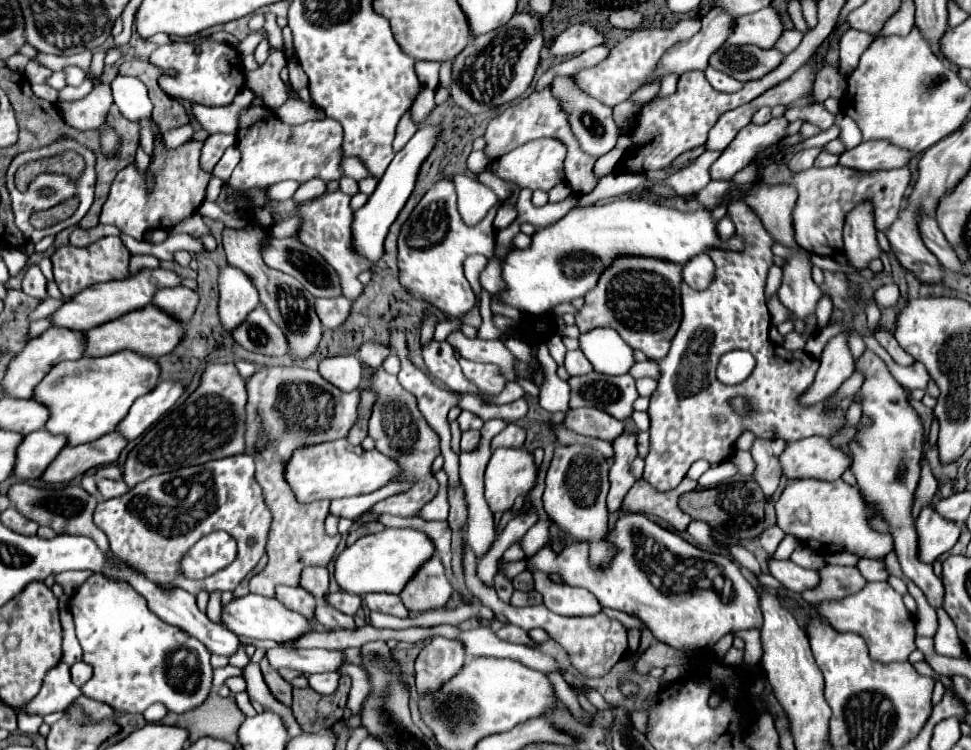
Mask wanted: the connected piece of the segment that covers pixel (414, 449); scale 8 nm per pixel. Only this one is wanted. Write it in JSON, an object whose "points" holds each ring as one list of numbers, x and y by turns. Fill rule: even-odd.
{"points":[[378,369,374,375,374,381,372,381,372,387,378,391,378,401,372,409,368,435,374,439,376,449,380,449,380,453,384,453,386,457,392,457,394,461,398,461,400,469,404,469,404,473,400,473,400,477,396,481,400,481,400,483,412,481,412,487,404,493,398,493,394,497,388,497,388,499,376,503,366,513,378,515,378,517,386,515,386,513,414,517,420,513,420,509,426,503,430,503,436,497,438,487,440,487,436,477,430,473,432,461,440,455,440,437,428,425,424,415,420,413,420,409,416,405,416,397,412,393,408,393,406,389,402,389,402,385,398,383,398,379,394,375]]}

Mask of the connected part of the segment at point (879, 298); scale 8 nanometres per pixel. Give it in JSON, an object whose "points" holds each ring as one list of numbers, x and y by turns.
{"points":[[896,283,884,285,884,287,876,289,876,293,874,293,874,299,880,307,894,307,899,298,900,292,899,288,896,287]]}

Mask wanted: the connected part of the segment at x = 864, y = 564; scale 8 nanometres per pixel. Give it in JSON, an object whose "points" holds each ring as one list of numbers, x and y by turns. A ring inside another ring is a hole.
{"points":[[858,559,858,565,856,565,862,573,862,577,866,581,886,581,888,579,888,571,884,567,884,563,880,559]]}

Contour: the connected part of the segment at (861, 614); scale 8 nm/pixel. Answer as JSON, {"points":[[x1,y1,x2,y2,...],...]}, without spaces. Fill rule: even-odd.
{"points":[[866,583,860,593,848,595,838,601,820,601,814,605,816,613,824,617,832,629,850,631,864,637,872,661,894,663,908,661,908,655,916,649,916,633,914,633,914,617,904,607,902,595,896,593,888,583]]}

